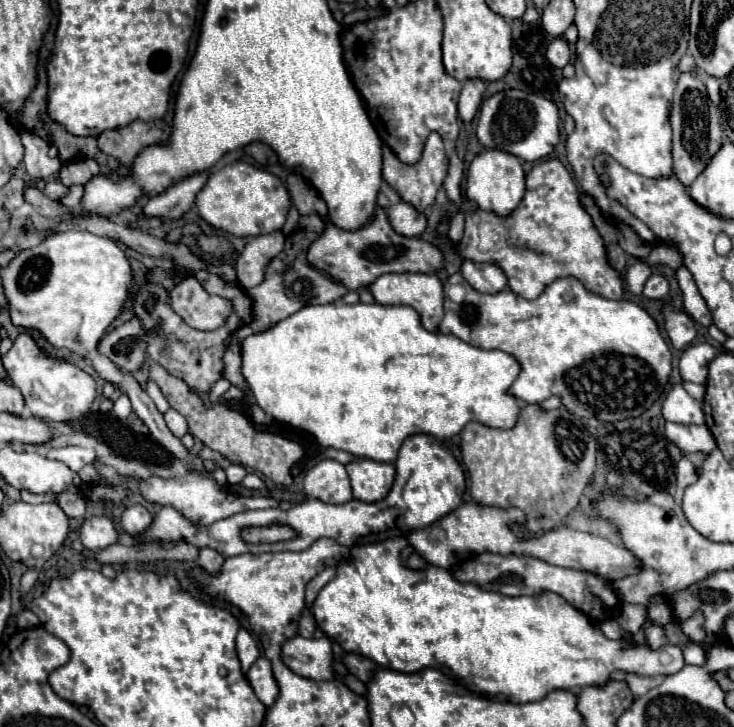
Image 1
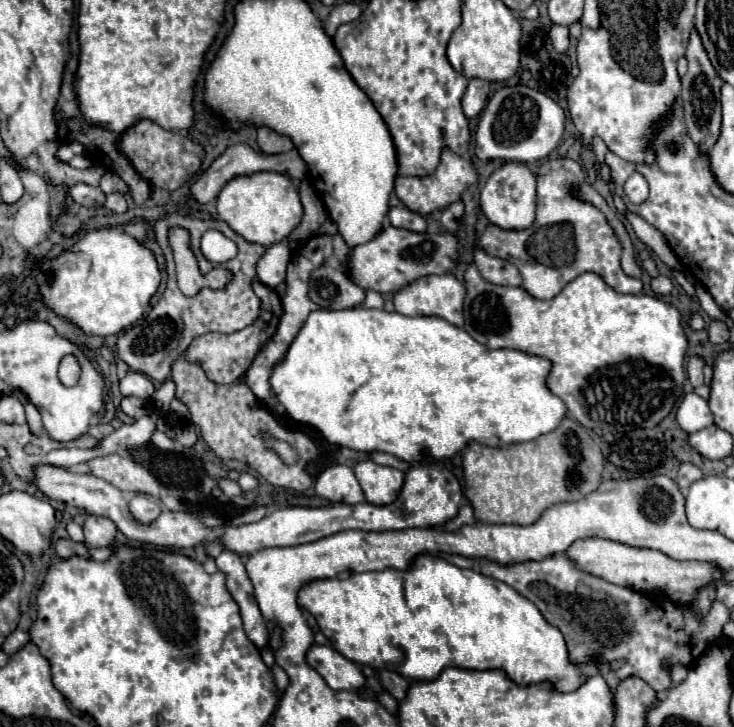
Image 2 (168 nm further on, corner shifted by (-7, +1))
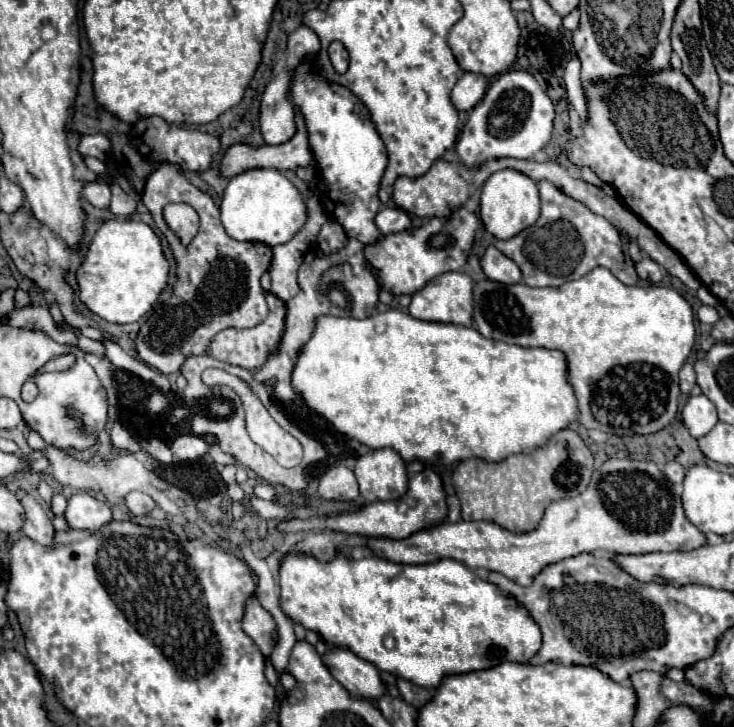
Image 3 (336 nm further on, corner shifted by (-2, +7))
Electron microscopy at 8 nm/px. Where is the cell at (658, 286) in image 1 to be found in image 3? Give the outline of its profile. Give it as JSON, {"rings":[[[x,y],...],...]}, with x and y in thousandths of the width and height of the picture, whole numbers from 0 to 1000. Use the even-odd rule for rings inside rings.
{"rings":[[[876,352],[873,360],[865,363],[865,371],[871,377],[873,385],[884,385],[884,388],[901,388],[903,382],[903,374],[898,369],[898,363],[892,358],[887,358],[884,352]]]}

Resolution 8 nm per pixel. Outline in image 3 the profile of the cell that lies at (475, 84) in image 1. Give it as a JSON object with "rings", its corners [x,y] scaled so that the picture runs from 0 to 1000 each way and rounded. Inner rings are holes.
{"rings":[[[634,99],[614,124],[614,140],[623,151],[639,154],[661,129],[663,107],[658,102]]]}

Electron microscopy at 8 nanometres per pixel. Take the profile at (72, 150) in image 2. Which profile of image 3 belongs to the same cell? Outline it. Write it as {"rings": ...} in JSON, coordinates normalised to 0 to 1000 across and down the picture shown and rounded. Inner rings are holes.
{"rings":[[[124,184],[113,187],[108,198],[108,209],[113,215],[129,215],[135,220],[146,220],[151,212],[151,190],[146,184]]]}

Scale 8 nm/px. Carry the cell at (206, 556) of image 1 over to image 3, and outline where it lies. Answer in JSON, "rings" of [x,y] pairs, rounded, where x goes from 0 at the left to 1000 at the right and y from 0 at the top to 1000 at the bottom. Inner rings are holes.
{"rings":[[[339,823],[337,845],[331,850],[331,867],[345,878],[358,902],[366,902],[377,883],[377,858],[372,847],[350,828],[350,823]]]}

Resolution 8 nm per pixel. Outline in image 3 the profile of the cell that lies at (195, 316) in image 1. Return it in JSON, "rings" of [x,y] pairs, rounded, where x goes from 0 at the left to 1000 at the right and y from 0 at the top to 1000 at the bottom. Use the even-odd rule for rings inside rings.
{"rings":[[[219,226],[203,242],[195,281],[203,286],[211,308],[236,341],[241,355],[241,388],[233,410],[211,421],[211,435],[206,432],[195,443],[184,476],[189,492],[200,503],[214,506],[222,514],[238,514],[255,490],[279,487],[290,462],[304,451],[345,451],[364,437],[366,426],[353,385],[366,371],[369,341],[356,333],[326,333],[309,325],[290,272],[266,259],[238,226]],[[230,278],[252,278],[263,283],[274,300],[274,316],[255,338],[247,336],[222,300],[222,286]]]}

